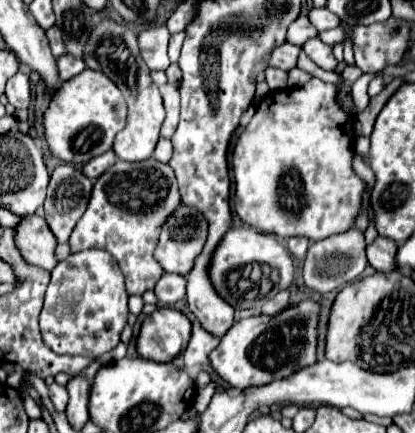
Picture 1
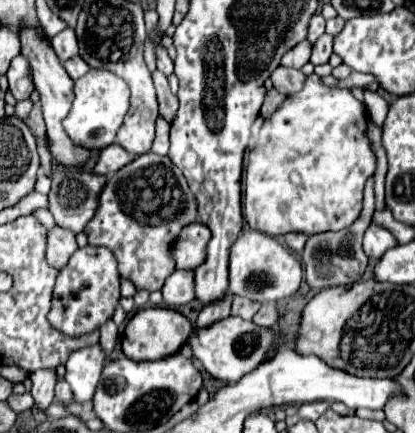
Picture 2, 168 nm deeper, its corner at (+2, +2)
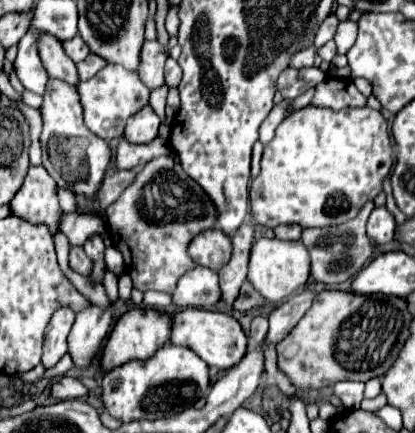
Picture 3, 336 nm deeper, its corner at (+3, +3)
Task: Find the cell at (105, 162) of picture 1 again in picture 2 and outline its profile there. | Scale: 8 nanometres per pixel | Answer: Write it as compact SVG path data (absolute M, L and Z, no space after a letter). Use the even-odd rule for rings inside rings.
M111 144L111 146L101 150L99 162L95 166L95 172L109 176L109 174L115 174L117 170L121 170L121 166L127 166L131 160L133 160L133 156L129 152L125 152L123 146Z

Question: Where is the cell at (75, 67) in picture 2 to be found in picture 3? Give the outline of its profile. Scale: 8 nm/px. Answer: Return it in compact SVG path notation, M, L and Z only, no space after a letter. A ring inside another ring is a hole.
M90 53L84 61L76 63L76 69L78 69L78 77L80 77L80 81L90 79L90 77L92 77L92 75L96 75L104 65L106 65L106 61L104 61L104 59L100 59L100 57L96 57L96 55L92 55L92 53Z

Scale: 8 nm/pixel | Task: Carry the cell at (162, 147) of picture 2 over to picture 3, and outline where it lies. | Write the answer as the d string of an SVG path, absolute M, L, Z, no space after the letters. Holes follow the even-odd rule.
M160 87L160 89L156 89L156 91L150 93L150 105L154 107L156 115L158 115L162 121L168 119L168 117L166 117L166 111L164 111L164 107L166 107L166 93L168 93L168 87Z

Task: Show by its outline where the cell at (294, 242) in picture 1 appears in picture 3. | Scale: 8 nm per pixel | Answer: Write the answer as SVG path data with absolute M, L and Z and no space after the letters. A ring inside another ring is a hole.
M280 225L274 229L274 233L278 239L284 239L284 241L300 241L302 227L300 225Z

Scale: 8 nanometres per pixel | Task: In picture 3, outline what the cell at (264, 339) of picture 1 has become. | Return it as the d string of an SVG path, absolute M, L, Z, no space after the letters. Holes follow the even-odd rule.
M184 309L176 313L172 321L170 341L174 345L192 349L202 361L206 361L210 367L216 367L218 371L226 371L234 367L244 357L246 347L248 347L246 333L242 331L242 325L232 315L206 311L206 309Z

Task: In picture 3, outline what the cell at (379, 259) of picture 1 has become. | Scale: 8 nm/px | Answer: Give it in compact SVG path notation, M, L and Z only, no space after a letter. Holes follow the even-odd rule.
M376 207L376 209L370 213L366 231L368 231L368 237L370 237L370 241L372 241L374 245L392 243L392 239L394 239L394 229L396 229L394 217L386 211L386 207Z

